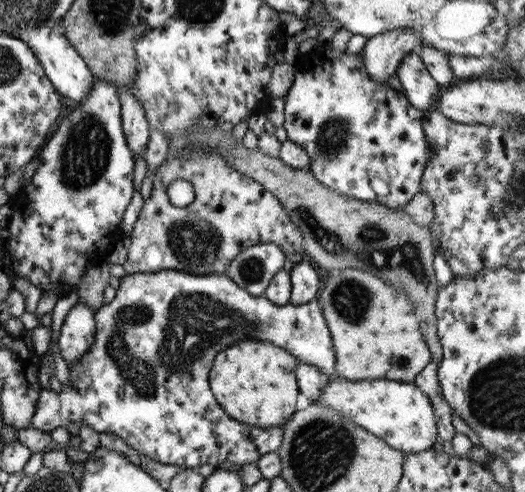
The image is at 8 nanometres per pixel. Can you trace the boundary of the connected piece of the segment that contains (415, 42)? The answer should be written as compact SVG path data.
M411 28L396 29L390 33L370 37L360 54L368 76L376 82L387 82L391 76L395 75L401 60L407 54L416 52L420 44L419 36Z

